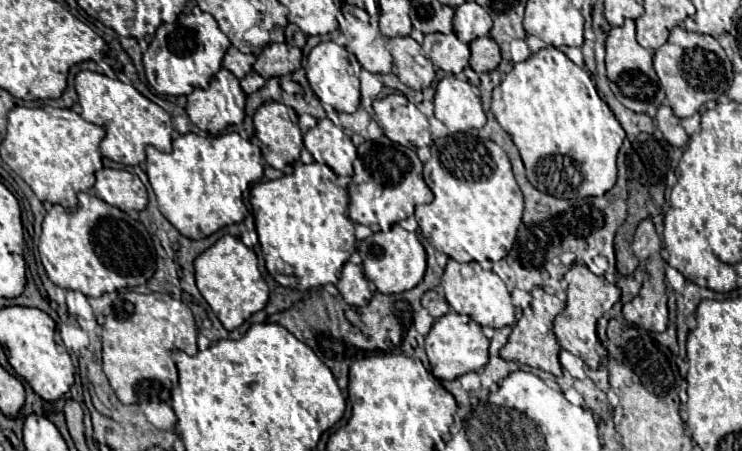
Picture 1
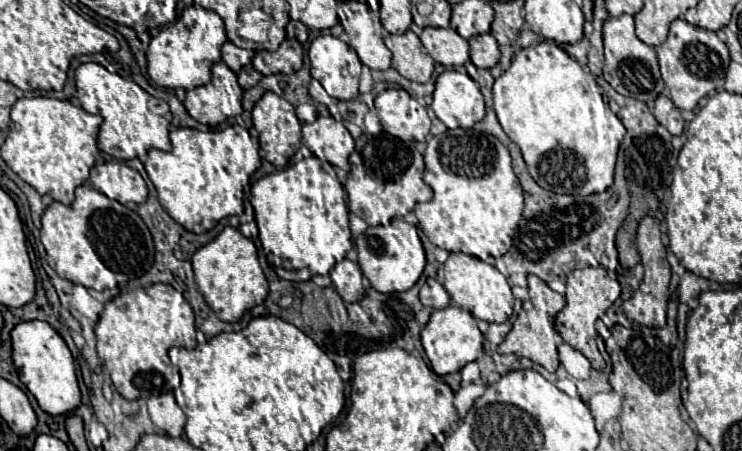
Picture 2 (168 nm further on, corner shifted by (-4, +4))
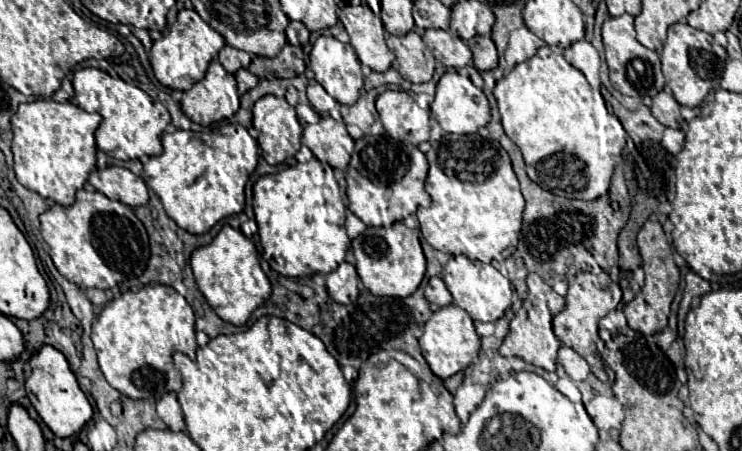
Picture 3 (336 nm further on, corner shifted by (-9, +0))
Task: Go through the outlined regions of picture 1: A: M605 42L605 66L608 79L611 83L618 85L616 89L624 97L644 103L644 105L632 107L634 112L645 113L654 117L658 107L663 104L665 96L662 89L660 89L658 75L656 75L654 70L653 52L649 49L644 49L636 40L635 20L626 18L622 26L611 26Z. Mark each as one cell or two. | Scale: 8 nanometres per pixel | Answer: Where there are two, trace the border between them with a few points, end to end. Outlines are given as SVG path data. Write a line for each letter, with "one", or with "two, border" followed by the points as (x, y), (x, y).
A: one

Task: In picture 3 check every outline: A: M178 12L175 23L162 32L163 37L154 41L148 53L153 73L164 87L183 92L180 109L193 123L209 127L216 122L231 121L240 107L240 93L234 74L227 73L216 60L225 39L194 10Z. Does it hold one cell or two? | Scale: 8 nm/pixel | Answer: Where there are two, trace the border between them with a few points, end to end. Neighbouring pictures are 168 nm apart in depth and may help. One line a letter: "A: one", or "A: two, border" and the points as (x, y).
A: two, border (215, 60), (213, 59), (206, 66), (206, 71), (199, 80), (187, 90), (181, 91)

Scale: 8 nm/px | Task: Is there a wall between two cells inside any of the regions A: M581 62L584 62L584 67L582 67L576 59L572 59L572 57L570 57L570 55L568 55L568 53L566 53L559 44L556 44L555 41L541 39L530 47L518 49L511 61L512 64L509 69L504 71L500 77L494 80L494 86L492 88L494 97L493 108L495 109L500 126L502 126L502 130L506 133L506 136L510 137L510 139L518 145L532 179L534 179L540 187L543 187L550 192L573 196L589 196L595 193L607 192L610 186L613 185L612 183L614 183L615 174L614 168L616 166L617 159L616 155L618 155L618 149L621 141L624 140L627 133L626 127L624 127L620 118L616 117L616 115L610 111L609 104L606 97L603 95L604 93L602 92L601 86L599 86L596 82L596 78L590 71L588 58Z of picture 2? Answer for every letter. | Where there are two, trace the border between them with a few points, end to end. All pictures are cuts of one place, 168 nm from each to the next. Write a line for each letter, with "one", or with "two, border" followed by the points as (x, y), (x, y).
A: one

